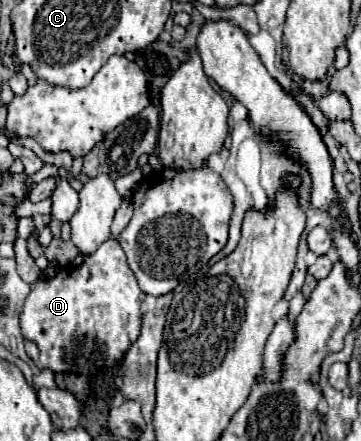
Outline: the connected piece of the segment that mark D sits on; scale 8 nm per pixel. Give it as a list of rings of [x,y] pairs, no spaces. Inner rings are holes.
[[[110,238],[100,246],[94,254],[80,254],[80,258],[72,264],[72,268],[60,270],[50,280],[38,280],[24,302],[24,312],[20,316],[22,334],[28,342],[36,346],[26,346],[28,356],[42,370],[48,368],[54,374],[82,374],[96,376],[104,368],[114,368],[128,348],[136,342],[142,328],[142,312],[140,304],[144,300],[144,292],[140,290],[120,244]]]

